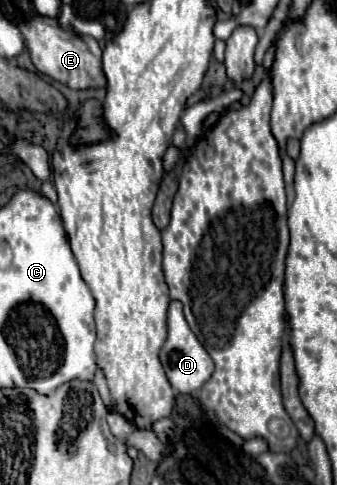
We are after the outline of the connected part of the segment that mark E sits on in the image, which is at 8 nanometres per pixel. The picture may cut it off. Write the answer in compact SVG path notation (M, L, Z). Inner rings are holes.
M45 18L27 20L21 24L21 30L27 42L27 50L31 52L31 60L39 72L51 76L53 80L69 88L93 88L93 76L95 76L95 88L103 88L107 84L103 66L99 64L101 48L95 38L85 38L71 30L63 30L59 24ZM91 62L97 62L97 64L93 66Z

